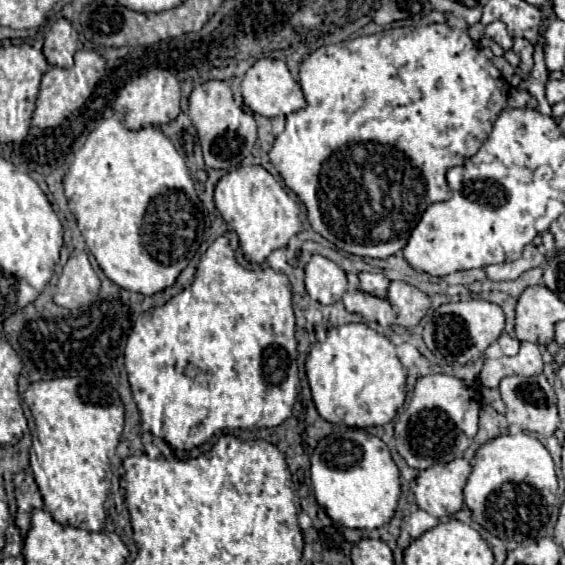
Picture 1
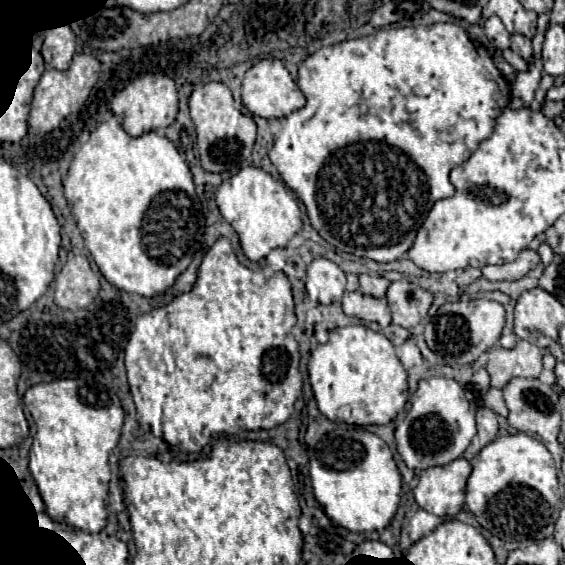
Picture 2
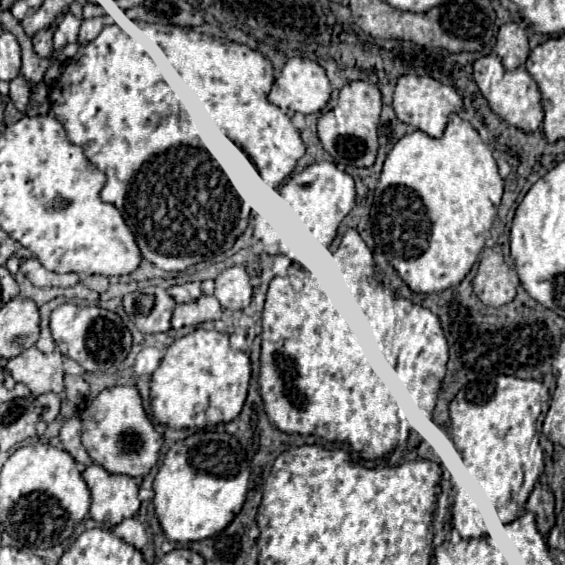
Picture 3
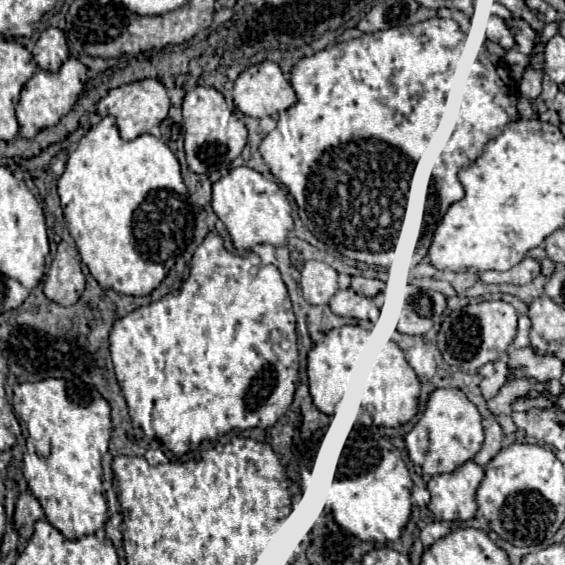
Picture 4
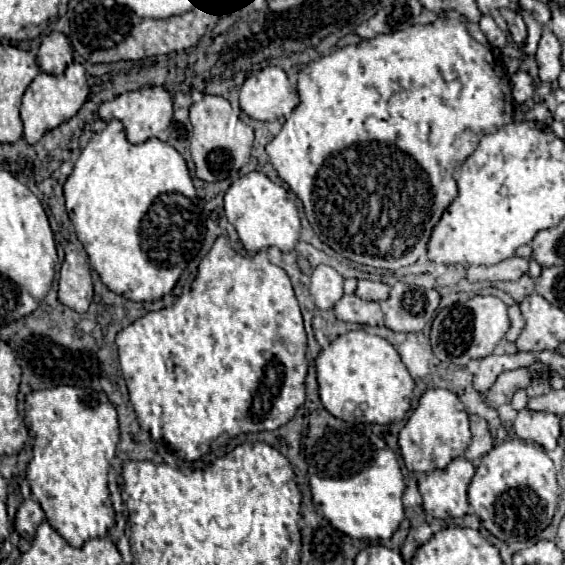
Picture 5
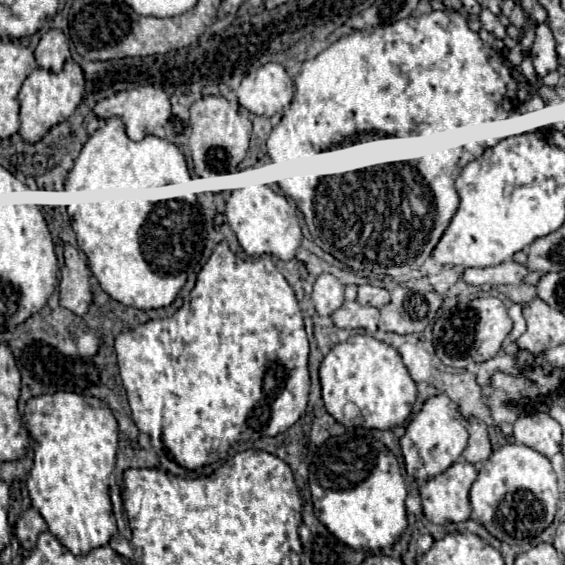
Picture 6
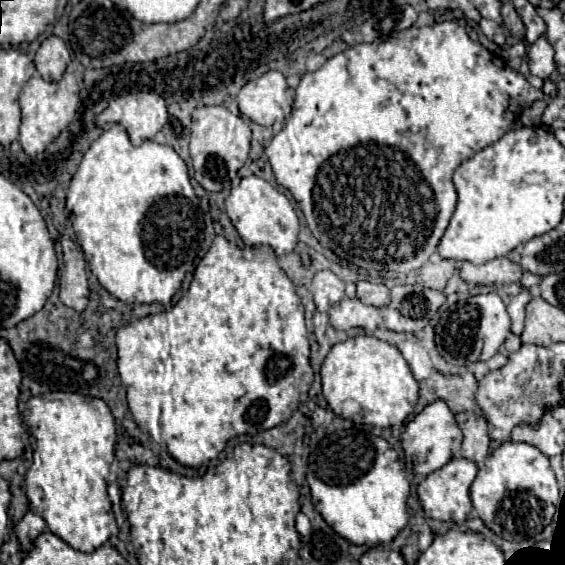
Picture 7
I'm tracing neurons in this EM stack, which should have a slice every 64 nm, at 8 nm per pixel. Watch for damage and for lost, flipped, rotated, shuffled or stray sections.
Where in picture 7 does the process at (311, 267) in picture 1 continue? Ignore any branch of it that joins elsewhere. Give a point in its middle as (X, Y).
(329, 290)

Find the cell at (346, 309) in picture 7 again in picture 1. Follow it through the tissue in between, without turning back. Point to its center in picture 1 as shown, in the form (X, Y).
(379, 310)

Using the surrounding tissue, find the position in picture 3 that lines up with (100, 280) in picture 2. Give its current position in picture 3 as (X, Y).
(470, 276)

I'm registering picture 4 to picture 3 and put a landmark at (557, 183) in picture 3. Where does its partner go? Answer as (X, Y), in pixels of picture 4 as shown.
(4, 182)

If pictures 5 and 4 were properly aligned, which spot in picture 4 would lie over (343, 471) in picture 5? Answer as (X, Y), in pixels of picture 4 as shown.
(351, 474)

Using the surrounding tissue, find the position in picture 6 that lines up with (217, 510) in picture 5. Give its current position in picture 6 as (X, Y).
(218, 515)

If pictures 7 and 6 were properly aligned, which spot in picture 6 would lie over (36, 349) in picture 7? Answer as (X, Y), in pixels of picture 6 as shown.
(36, 351)

